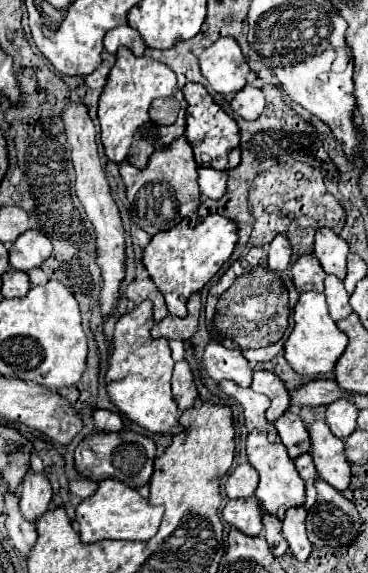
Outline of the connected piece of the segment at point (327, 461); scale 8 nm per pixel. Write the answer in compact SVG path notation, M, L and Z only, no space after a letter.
M314 421L310 425L312 439L312 459L318 475L338 491L350 487L350 463L344 455L344 443L332 435L324 421Z

